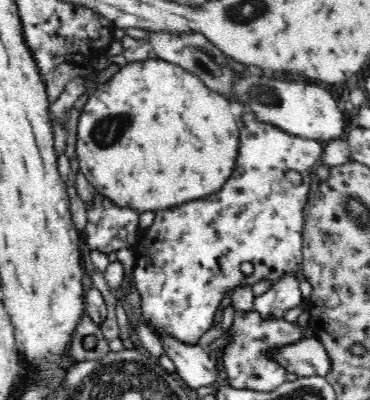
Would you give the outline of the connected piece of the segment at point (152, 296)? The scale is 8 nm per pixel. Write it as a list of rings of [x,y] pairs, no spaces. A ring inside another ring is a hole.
[[[245,112],[245,114],[239,118],[239,130],[241,130],[241,134],[239,134],[239,136],[241,136],[241,144],[239,144],[239,154],[236,160],[237,166],[235,166],[235,172],[231,174],[231,178],[227,180],[227,184],[225,184],[221,190],[217,190],[217,192],[213,192],[211,196],[207,196],[207,198],[191,200],[191,202],[181,204],[181,206],[175,206],[175,208],[163,209],[163,212],[155,211],[156,216],[153,225],[145,230],[144,238],[139,240],[136,250],[133,251],[135,252],[135,265],[133,266],[135,275],[134,284],[137,286],[141,297],[142,316],[144,316],[148,322],[154,324],[156,328],[173,334],[175,338],[179,338],[179,341],[184,344],[198,345],[201,336],[213,326],[215,312],[217,312],[217,308],[219,308],[219,303],[223,300],[223,294],[225,294],[225,292],[232,292],[236,286],[246,282],[253,285],[262,278],[275,282],[288,273],[301,273],[304,212],[307,208],[307,196],[317,184],[317,180],[313,175],[316,167],[320,164],[324,148],[321,147],[321,144],[316,140],[291,135],[271,124],[259,123],[259,121],[255,121],[255,114],[251,114],[251,112]],[[289,170],[298,172],[301,175],[300,184],[295,185],[287,181],[285,174],[287,174]],[[243,262],[250,262],[253,266],[254,272],[250,277],[241,272],[240,266]]]

